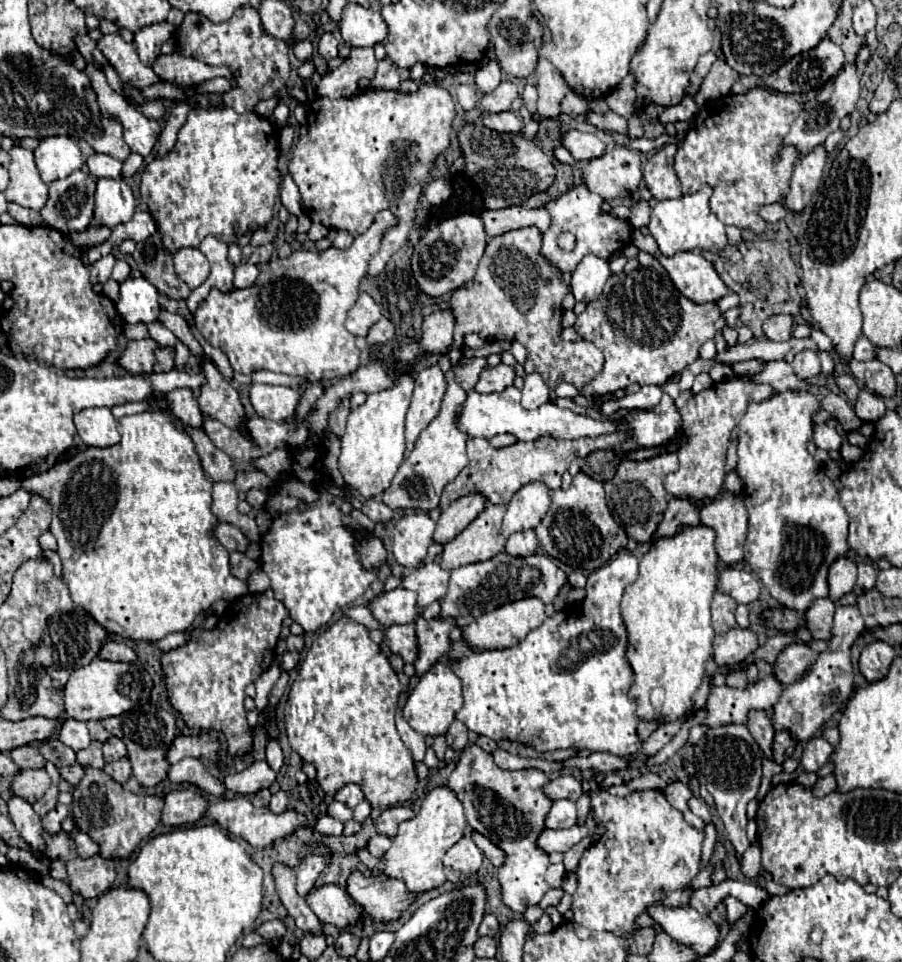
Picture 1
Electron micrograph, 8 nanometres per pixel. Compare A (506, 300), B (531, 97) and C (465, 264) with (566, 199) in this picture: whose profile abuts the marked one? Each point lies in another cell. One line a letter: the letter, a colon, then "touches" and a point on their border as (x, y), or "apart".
A: touches (547, 257)
B: apart
C: apart

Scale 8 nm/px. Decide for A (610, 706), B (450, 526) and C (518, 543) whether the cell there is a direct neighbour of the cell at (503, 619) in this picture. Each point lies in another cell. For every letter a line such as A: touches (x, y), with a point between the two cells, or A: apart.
A: touches (504, 647)
B: apart
C: apart

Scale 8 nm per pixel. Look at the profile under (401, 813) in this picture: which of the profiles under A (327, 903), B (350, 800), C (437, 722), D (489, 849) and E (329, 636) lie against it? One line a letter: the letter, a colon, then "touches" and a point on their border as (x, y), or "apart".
A: apart
B: apart
C: apart
D: apart
E: touches (394, 805)

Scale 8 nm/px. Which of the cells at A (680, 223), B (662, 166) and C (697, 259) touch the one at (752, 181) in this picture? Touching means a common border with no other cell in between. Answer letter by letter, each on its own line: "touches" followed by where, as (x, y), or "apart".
A: touches (708, 201)
B: touches (674, 170)
C: apart

